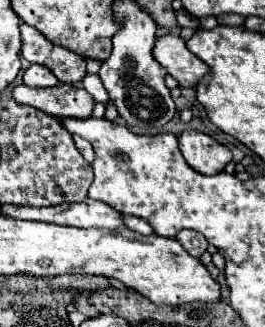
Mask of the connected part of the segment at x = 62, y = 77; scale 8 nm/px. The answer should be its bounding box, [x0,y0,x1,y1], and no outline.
[20,23,86,83]

